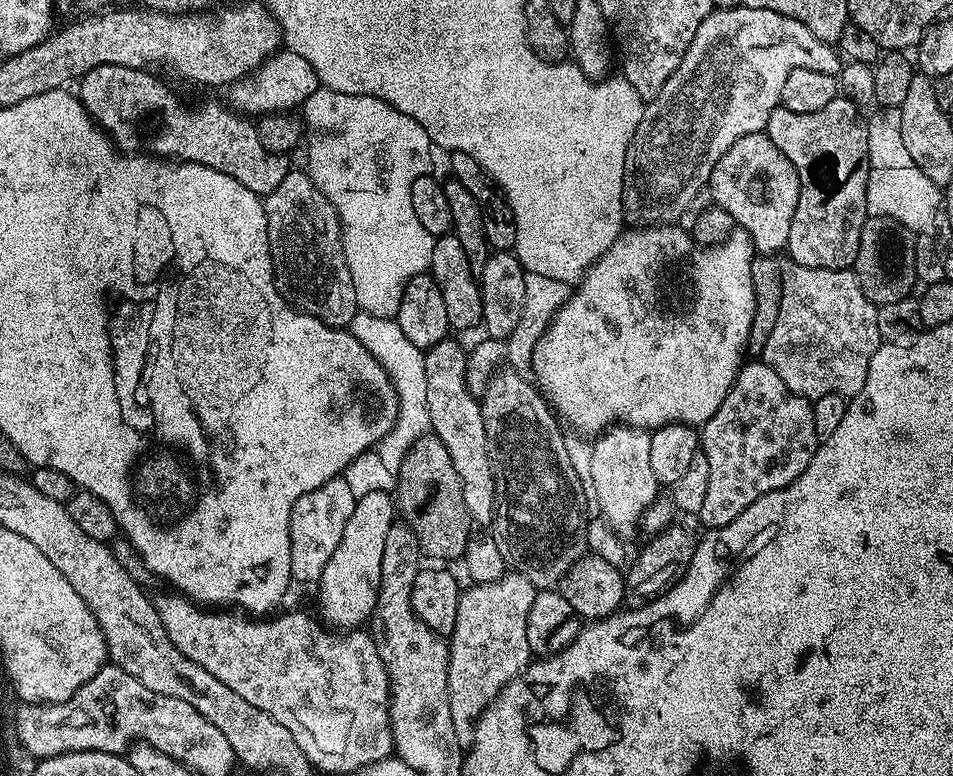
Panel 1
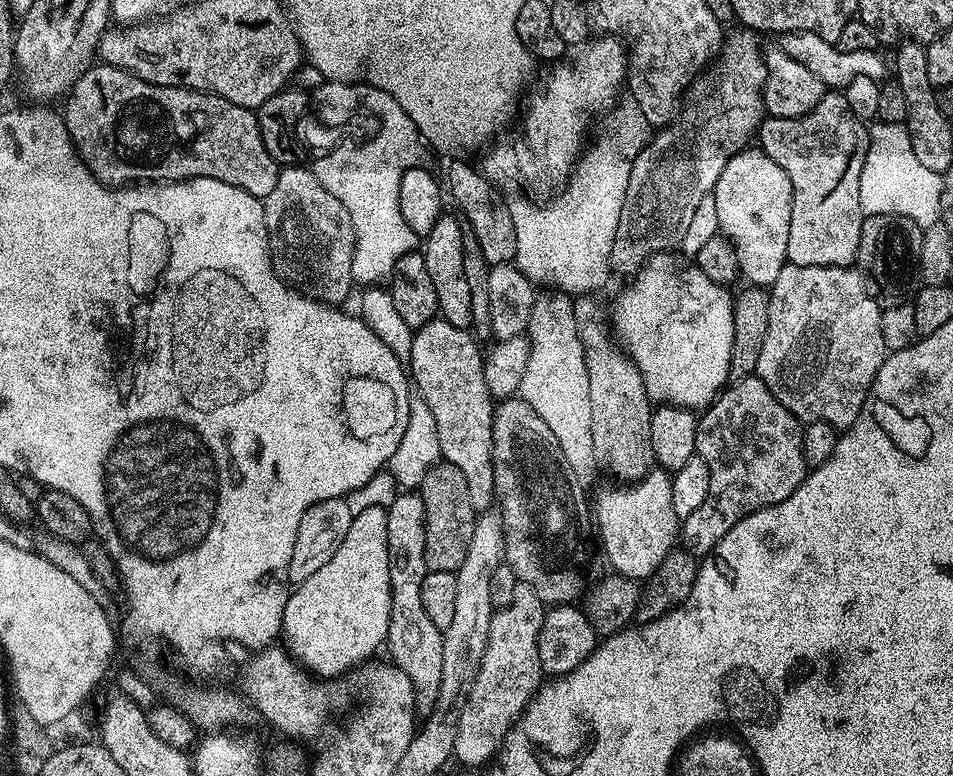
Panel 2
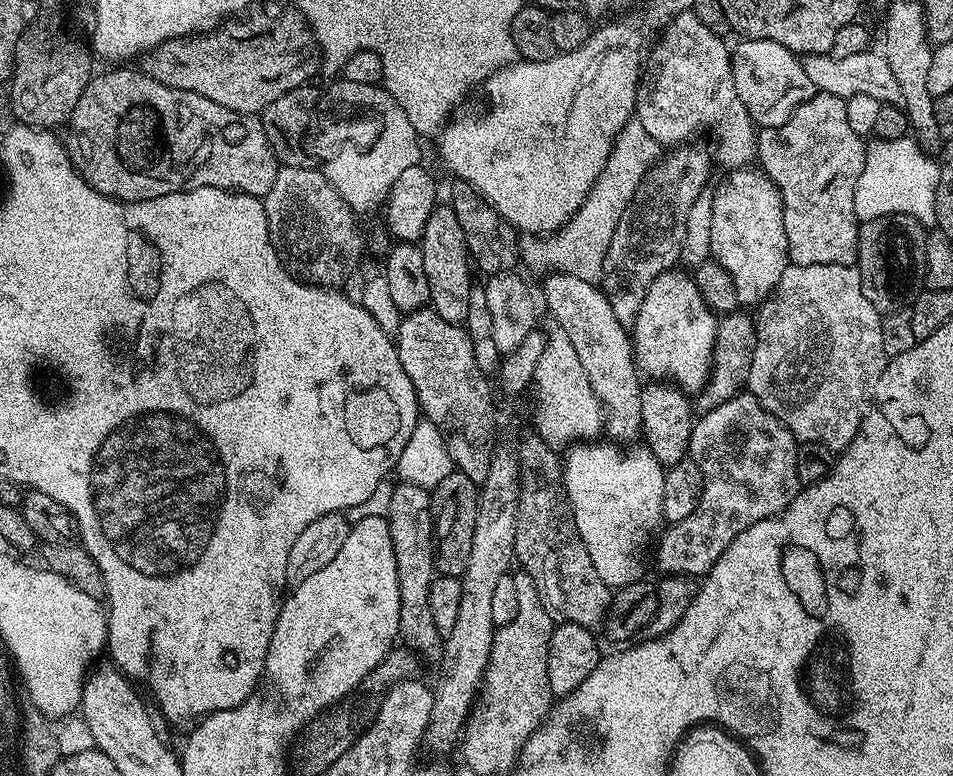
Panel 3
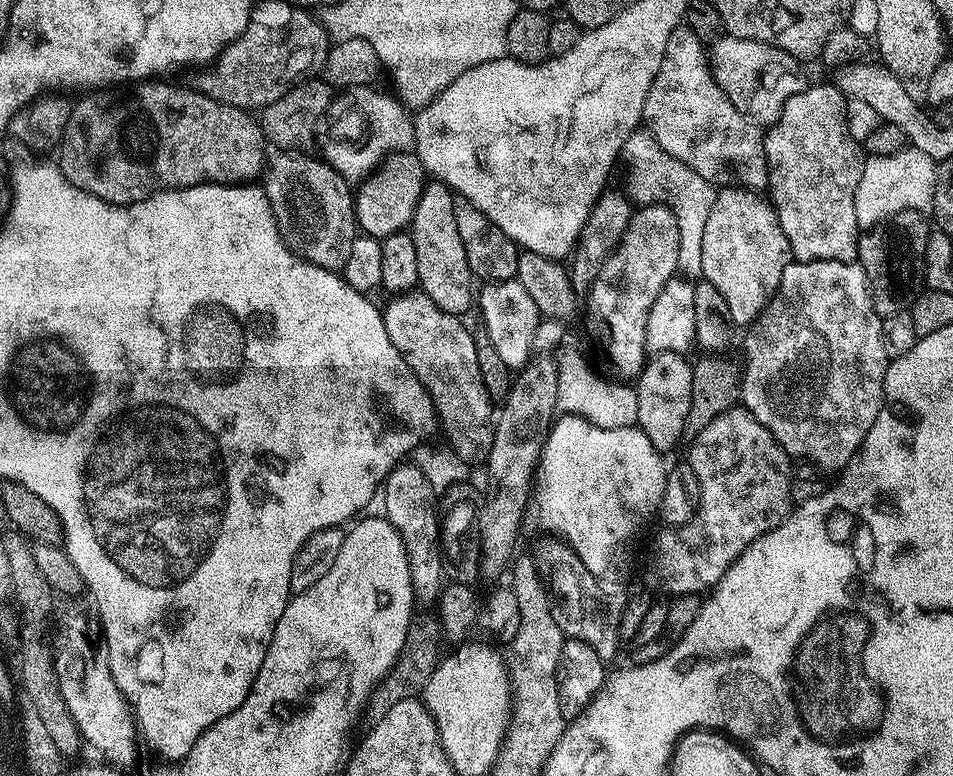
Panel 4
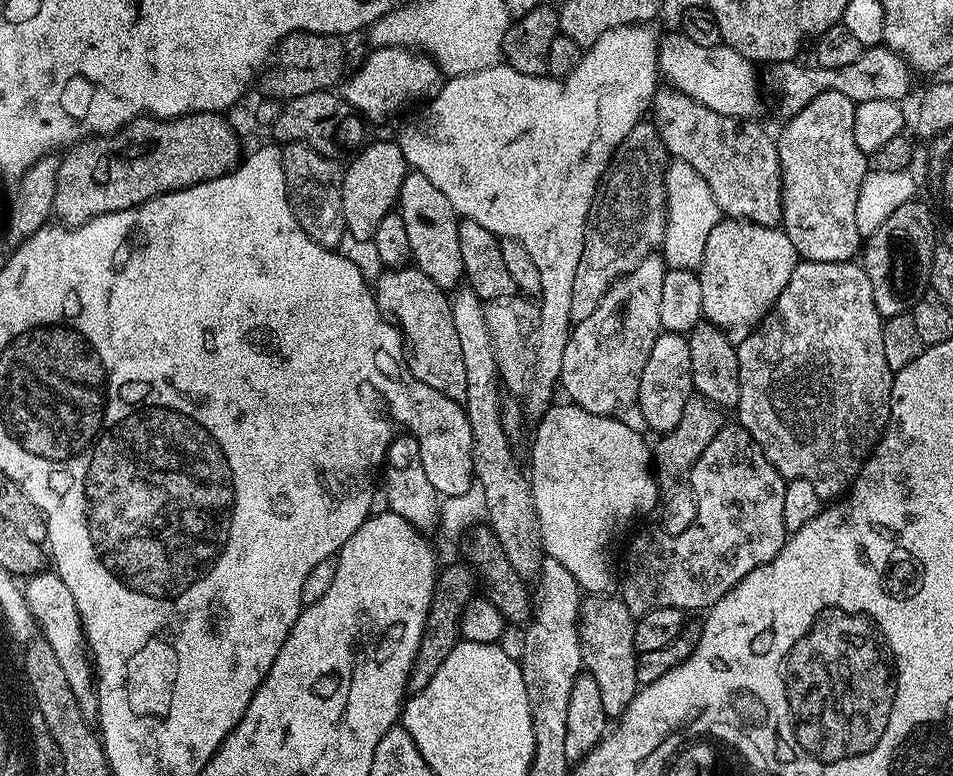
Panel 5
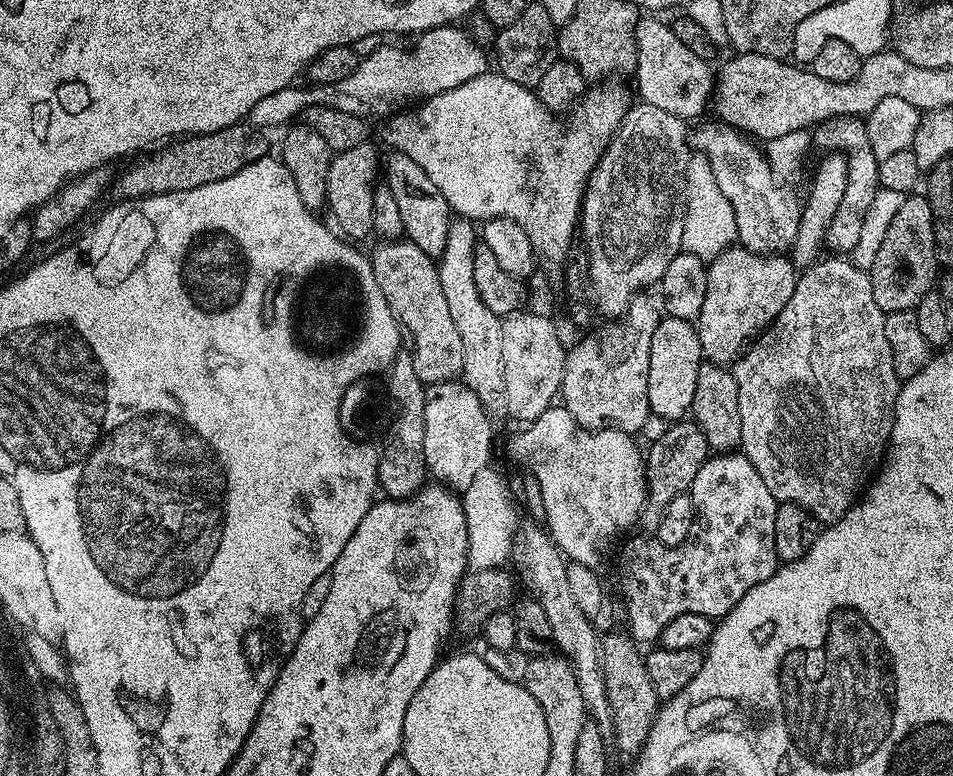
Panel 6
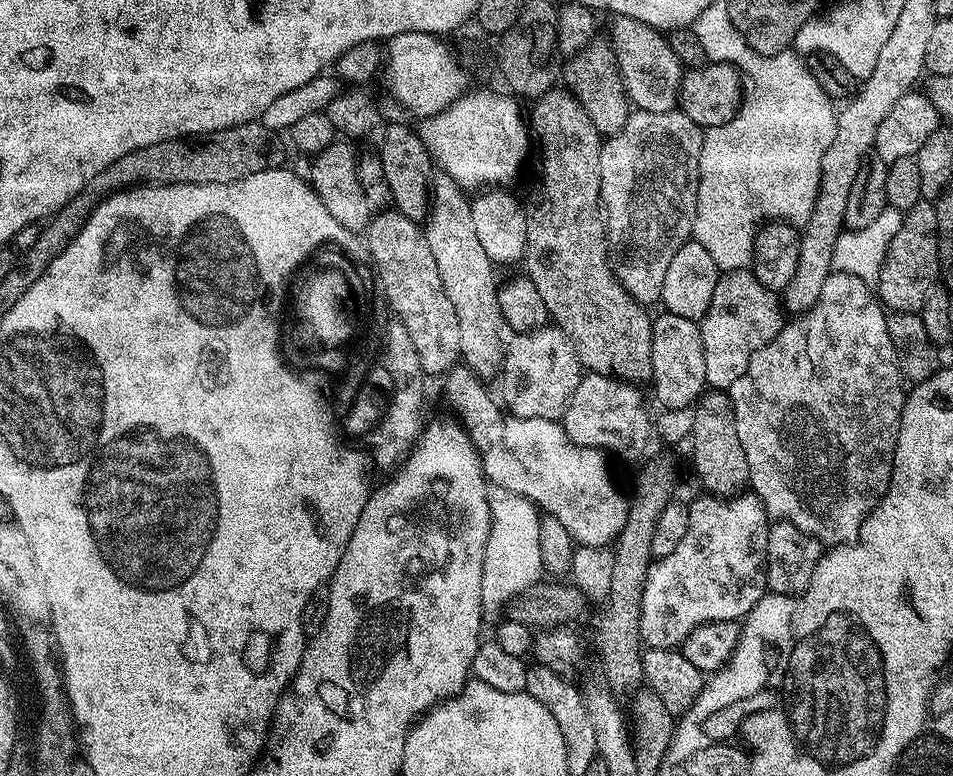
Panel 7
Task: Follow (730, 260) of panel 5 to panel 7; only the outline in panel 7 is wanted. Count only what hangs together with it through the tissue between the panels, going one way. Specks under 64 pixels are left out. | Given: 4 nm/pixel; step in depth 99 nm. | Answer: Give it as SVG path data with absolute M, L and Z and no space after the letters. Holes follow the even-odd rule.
M751 270L724 272L718 286L714 286L714 298L710 298L710 310L699 321L702 334L702 354L706 354L707 387L727 390L746 374L750 358L774 339L784 328L785 313L777 293L762 286Z

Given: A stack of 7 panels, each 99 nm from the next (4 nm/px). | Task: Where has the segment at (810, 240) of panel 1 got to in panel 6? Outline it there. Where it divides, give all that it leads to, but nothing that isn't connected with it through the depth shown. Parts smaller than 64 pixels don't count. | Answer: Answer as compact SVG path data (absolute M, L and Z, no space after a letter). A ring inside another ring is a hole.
M837 116L824 121L814 132L814 144L825 153L843 153L848 162L848 185L845 196L838 206L837 213L829 224L827 247L833 248L836 254L851 254L854 246L858 246L858 238L862 234L862 222L870 210L870 202L874 202L874 194L880 188L878 170L880 161L874 158L874 150L870 150L868 126L863 119L854 116Z

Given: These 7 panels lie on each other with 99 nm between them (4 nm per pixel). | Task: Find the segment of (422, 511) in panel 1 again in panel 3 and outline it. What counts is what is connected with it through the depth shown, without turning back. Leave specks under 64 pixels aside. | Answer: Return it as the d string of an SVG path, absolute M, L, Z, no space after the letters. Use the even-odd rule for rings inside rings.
M452 471L438 482L436 488L431 489L432 497L432 518L434 521L434 568L441 576L464 575L466 566L470 562L470 550L474 546L474 522L478 514L478 502L480 501L479 487L466 474Z

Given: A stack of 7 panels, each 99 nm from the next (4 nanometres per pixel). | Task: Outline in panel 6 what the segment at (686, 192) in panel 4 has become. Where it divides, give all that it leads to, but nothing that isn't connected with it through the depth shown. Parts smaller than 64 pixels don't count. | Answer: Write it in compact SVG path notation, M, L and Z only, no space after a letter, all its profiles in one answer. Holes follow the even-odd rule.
M689 155L686 182L688 205L682 226L682 249L694 254L699 260L711 262L737 243L734 206L730 206L730 202L726 202L726 194L718 190L718 182L714 182L714 172L710 170L710 164L704 156Z

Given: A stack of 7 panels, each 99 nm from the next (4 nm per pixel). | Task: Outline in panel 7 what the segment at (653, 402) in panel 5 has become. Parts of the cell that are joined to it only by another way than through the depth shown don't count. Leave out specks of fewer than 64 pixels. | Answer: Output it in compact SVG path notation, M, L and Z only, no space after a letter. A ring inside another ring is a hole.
M664 310L661 313L660 317L657 315L652 321L652 379L650 381L650 387L656 391L656 400L661 404L659 406L661 409L692 408L696 401L704 395L708 383L708 379L706 378L706 354L702 354L702 334L700 333L700 326L697 321L691 320L690 318L678 318L678 314L674 314L673 312Z

